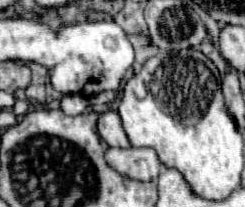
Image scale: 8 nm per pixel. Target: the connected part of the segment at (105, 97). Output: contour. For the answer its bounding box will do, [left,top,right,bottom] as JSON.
[89,91,118,107]

